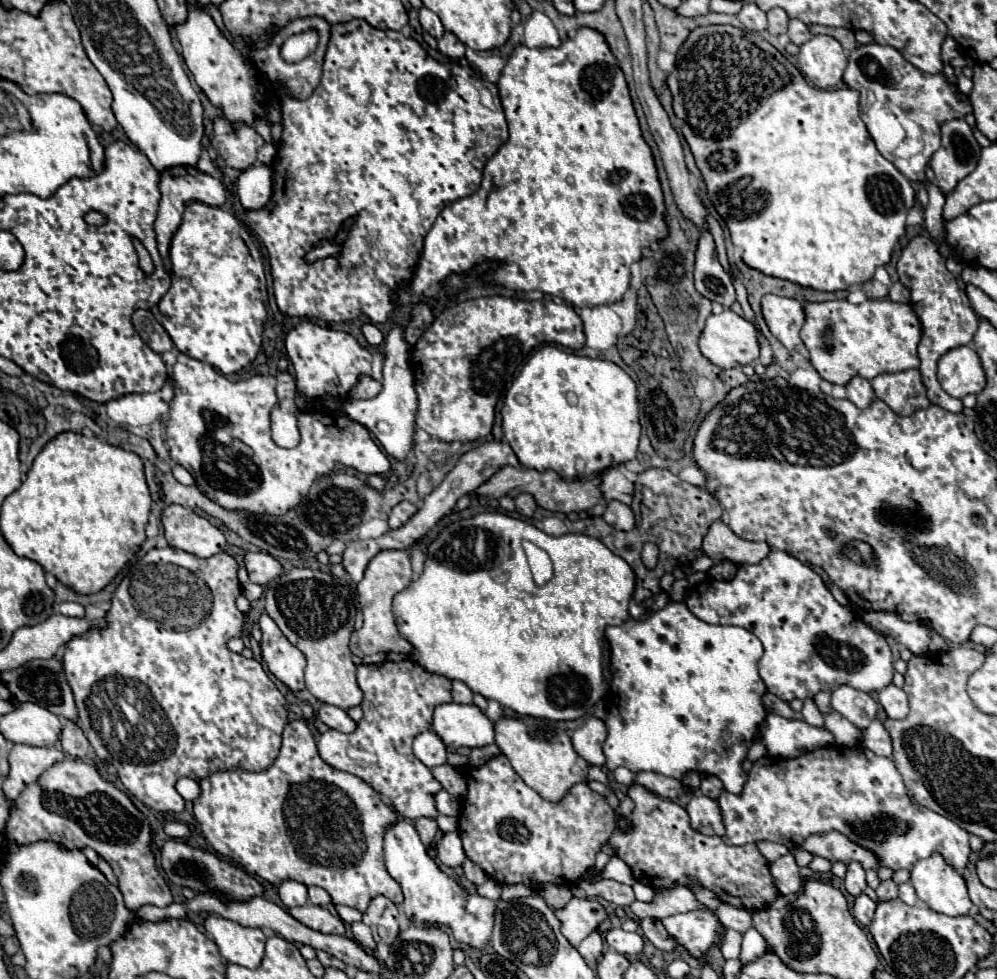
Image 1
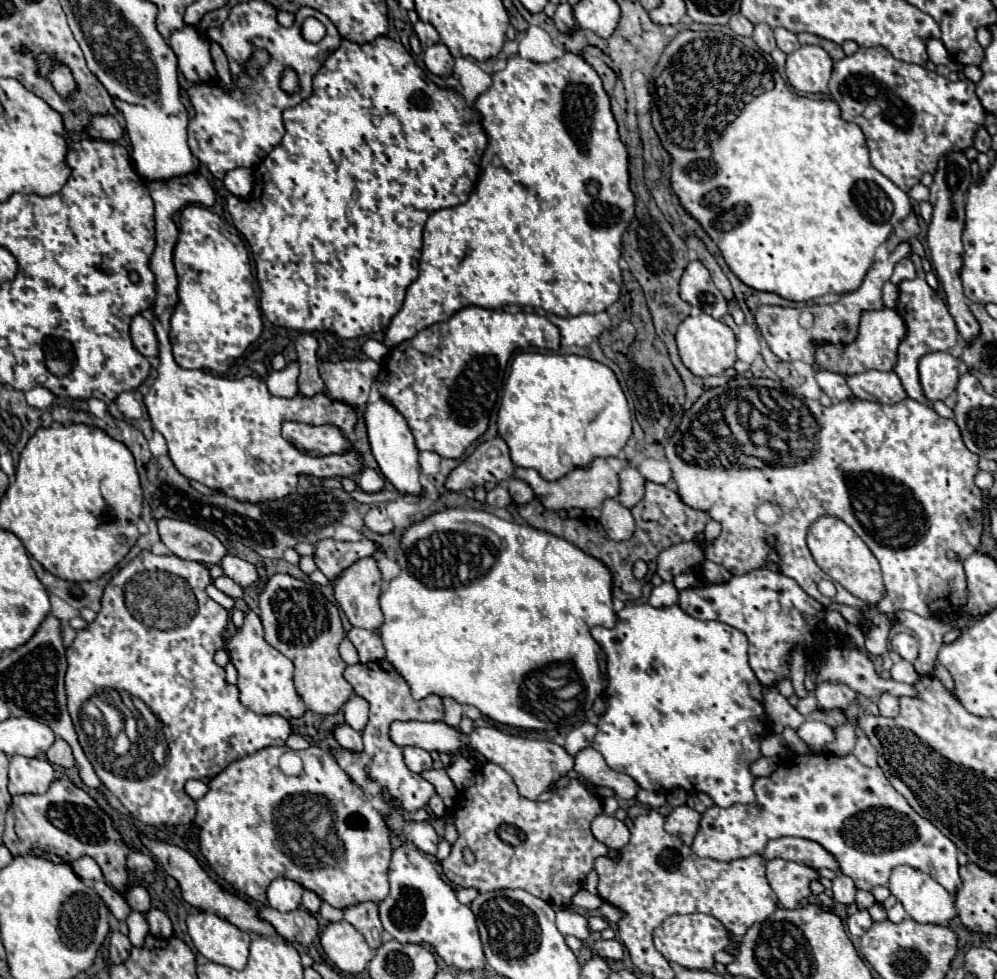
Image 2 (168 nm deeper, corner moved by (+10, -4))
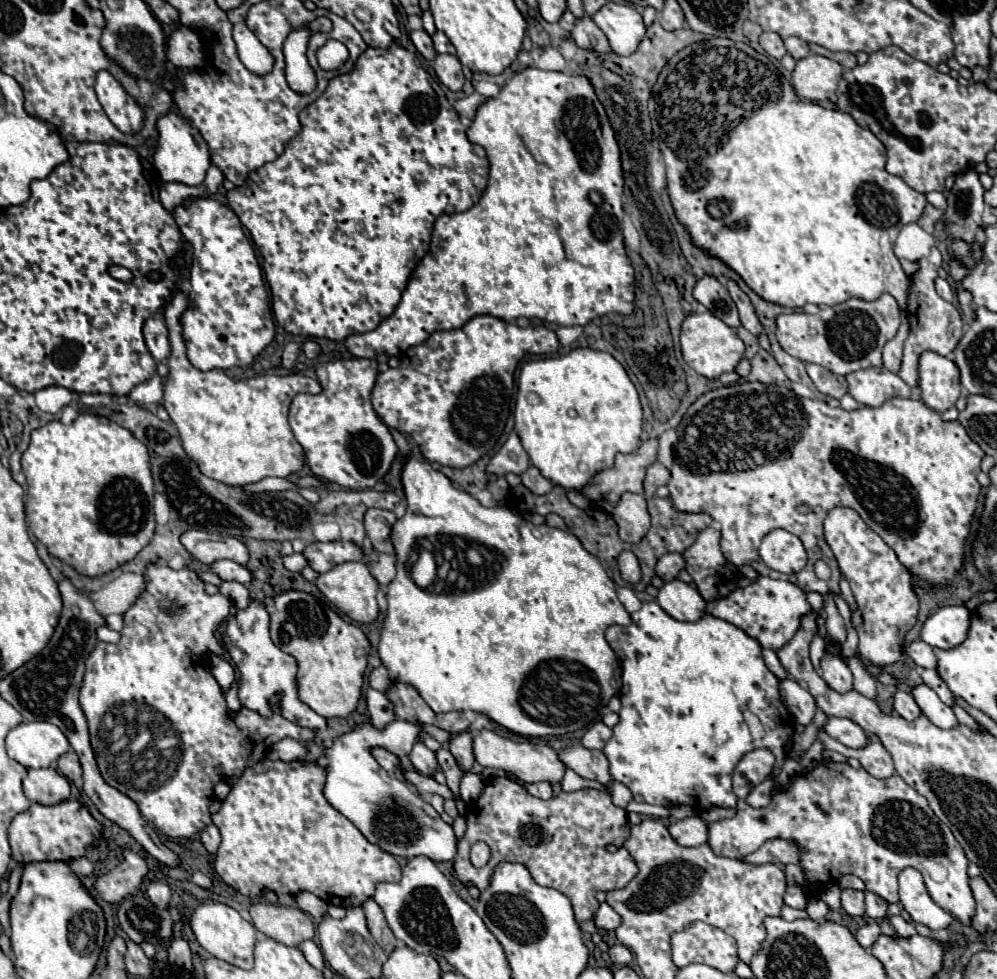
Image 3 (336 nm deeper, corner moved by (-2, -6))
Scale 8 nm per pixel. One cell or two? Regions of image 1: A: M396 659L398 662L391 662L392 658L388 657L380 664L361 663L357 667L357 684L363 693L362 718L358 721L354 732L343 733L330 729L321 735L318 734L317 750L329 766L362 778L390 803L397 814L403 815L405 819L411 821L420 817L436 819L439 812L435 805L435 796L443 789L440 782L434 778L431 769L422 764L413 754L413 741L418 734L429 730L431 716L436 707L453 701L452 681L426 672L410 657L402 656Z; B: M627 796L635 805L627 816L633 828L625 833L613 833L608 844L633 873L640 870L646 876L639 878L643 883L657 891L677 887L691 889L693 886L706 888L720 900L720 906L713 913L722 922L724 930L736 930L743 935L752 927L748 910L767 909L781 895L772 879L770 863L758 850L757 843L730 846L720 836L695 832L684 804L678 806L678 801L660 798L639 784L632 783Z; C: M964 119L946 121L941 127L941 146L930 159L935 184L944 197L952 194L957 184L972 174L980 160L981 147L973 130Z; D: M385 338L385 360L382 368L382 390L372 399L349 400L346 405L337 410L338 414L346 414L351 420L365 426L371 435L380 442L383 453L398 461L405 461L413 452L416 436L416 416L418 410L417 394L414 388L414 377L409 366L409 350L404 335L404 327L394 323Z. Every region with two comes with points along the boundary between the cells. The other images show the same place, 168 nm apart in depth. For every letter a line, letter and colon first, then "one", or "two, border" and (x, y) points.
A: one
B: two, border (720, 903), (728, 903), (746, 912)
C: one
D: one

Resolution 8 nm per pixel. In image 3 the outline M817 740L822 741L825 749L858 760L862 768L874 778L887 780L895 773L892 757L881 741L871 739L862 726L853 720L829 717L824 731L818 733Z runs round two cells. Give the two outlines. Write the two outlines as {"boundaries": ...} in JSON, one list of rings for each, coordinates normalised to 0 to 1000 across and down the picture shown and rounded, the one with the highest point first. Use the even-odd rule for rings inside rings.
{"boundaries":[[[[831,732],[830,739],[826,742],[826,747],[836,756],[855,765],[868,764],[874,755],[874,752],[865,745],[865,742],[851,733]]],[[[827,747],[820,749],[819,756],[824,757],[827,765],[846,770],[851,775],[856,774],[861,776],[865,784],[871,791],[877,793],[877,795],[890,797],[898,790],[897,779],[895,773],[893,773],[893,769],[880,754],[873,755],[868,764],[862,765],[851,764],[849,761],[844,760],[844,758],[836,756]]]]}

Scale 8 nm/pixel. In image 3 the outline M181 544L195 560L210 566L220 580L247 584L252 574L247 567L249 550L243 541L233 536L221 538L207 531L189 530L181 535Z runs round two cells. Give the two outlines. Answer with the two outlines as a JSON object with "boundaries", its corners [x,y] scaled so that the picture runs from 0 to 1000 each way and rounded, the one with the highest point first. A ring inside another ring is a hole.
{"boundaries":[[[[190,541],[182,546],[182,556],[196,572],[203,576],[213,576],[223,571],[233,572],[248,579],[250,562],[244,553],[234,547],[222,550],[208,542]]],[[[223,571],[218,574],[210,576],[211,583],[217,586],[221,592],[237,593],[241,597],[248,597],[253,593],[253,586],[249,579],[241,578],[233,572]]]]}

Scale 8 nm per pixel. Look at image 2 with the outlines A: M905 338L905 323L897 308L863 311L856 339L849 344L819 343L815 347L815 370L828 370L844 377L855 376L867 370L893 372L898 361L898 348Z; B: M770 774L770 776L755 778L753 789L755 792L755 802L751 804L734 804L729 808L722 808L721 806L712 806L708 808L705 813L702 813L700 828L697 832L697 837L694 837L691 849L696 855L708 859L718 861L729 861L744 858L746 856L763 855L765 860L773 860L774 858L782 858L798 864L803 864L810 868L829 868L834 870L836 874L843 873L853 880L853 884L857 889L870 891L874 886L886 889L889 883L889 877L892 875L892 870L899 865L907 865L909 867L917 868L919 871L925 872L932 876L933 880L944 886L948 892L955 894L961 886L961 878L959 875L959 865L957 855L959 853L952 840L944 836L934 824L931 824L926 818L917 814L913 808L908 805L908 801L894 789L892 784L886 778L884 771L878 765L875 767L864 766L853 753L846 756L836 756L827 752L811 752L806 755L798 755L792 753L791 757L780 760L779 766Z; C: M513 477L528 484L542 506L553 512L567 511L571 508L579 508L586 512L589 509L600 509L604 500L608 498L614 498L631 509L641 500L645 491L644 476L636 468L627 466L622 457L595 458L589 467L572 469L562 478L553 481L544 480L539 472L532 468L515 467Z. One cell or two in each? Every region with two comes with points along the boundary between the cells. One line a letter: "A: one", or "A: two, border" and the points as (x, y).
A: one
B: two, border (763, 854), (762, 849), (771, 838), (799, 836), (813, 839), (833, 856), (841, 872)
C: two, border (627, 466), (624, 466), (618, 473), (618, 494), (616, 498)

